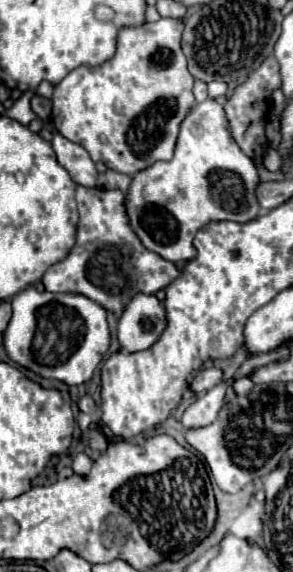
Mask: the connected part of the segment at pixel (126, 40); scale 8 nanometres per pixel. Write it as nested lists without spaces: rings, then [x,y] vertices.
[[[161,18],[139,26],[123,26],[117,36],[117,52],[101,66],[79,66],[69,72],[53,92],[53,124],[61,136],[83,146],[93,162],[103,162],[107,168],[135,176],[159,160],[171,160],[179,136],[179,126],[195,106],[193,76],[187,70],[187,60],[181,52],[183,20]]]

